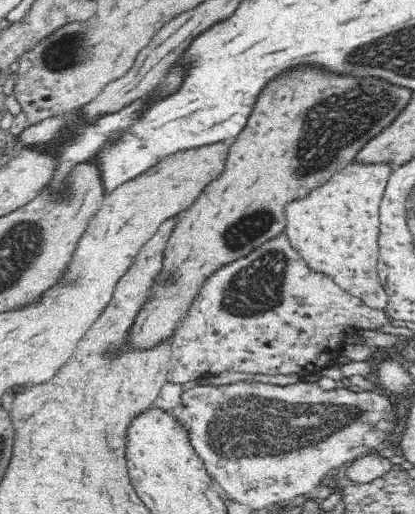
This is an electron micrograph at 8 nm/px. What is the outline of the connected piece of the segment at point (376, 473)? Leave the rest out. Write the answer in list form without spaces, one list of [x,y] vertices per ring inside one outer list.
[[[372,452],[348,463],[340,472],[344,481],[371,483],[389,470],[391,470],[391,462],[387,458]]]

